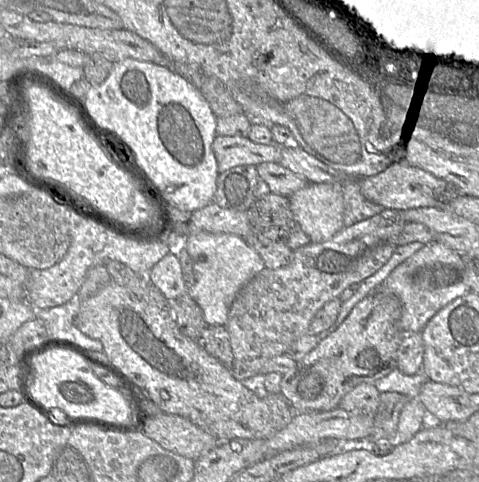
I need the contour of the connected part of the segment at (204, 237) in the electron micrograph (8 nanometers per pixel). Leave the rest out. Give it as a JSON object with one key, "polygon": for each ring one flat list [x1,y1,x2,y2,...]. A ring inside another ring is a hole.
{"polygon":[[209,232,190,233,183,243,193,261,194,282,188,294,202,309,208,326,225,326,230,306,239,290,265,268,260,255,244,237]]}

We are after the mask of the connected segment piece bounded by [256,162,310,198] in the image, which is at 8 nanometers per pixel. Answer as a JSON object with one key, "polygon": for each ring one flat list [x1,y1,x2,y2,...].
{"polygon":[[263,162,256,168,258,176,266,182,271,193,287,198,310,183,279,163]]}

